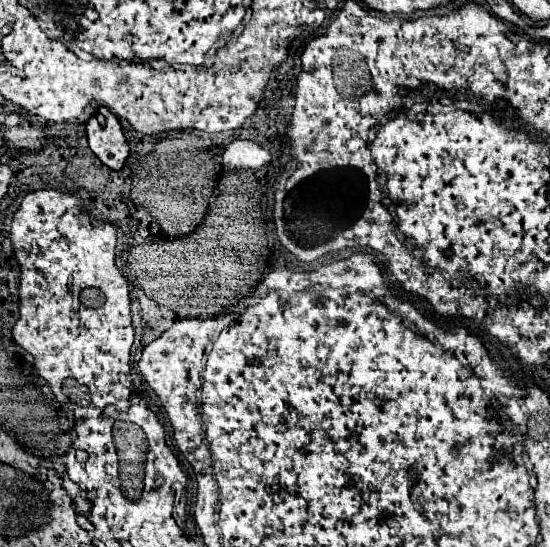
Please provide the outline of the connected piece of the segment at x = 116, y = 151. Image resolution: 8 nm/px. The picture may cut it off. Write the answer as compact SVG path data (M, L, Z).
M100 108L100 114L106 118L106 128L102 128L94 118L88 120L86 124L86 134L88 134L88 144L90 150L112 170L122 170L126 164L126 158L130 154L128 142L124 138L122 126L118 118L108 110Z

